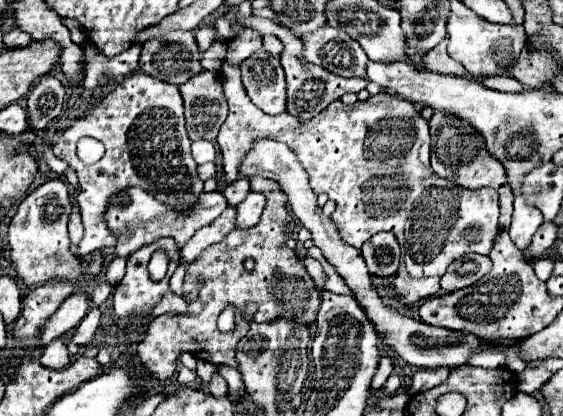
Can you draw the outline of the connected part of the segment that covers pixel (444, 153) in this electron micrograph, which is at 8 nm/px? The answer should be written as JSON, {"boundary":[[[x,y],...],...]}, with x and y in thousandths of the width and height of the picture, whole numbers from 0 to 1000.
{"boundary":[[[773,267],[769,281],[762,286],[762,305],[766,305],[766,401],[769,411],[780,425],[808,435],[826,454],[854,454],[854,450],[879,454],[890,474],[886,546],[901,555],[908,536],[908,512],[911,512],[911,459],[904,450],[897,406],[876,373],[865,368],[861,339],[851,325],[851,315],[844,315],[844,305],[837,305],[837,296],[829,296],[826,286],[815,286],[812,276],[801,276],[790,267]]]}

